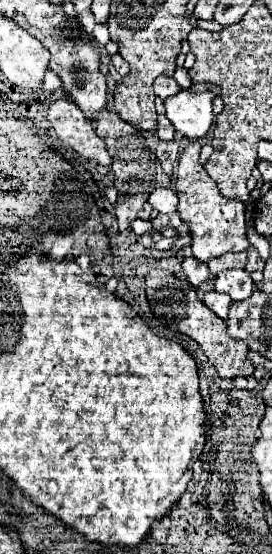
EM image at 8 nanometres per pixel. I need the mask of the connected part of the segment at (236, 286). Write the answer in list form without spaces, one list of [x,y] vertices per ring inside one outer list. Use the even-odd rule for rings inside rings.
[[[224,270],[218,274],[214,290],[228,294],[232,300],[246,300],[254,292],[254,280],[246,270]]]

